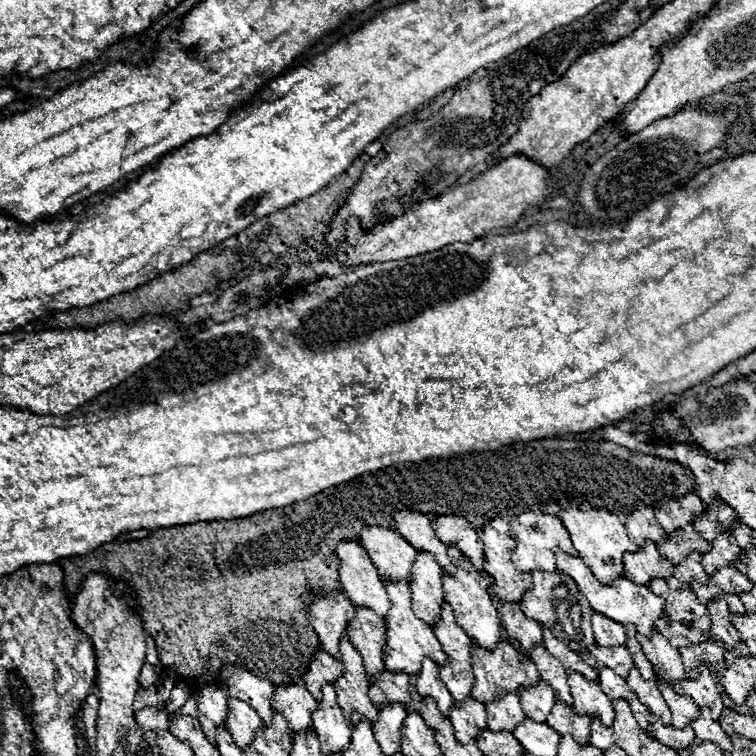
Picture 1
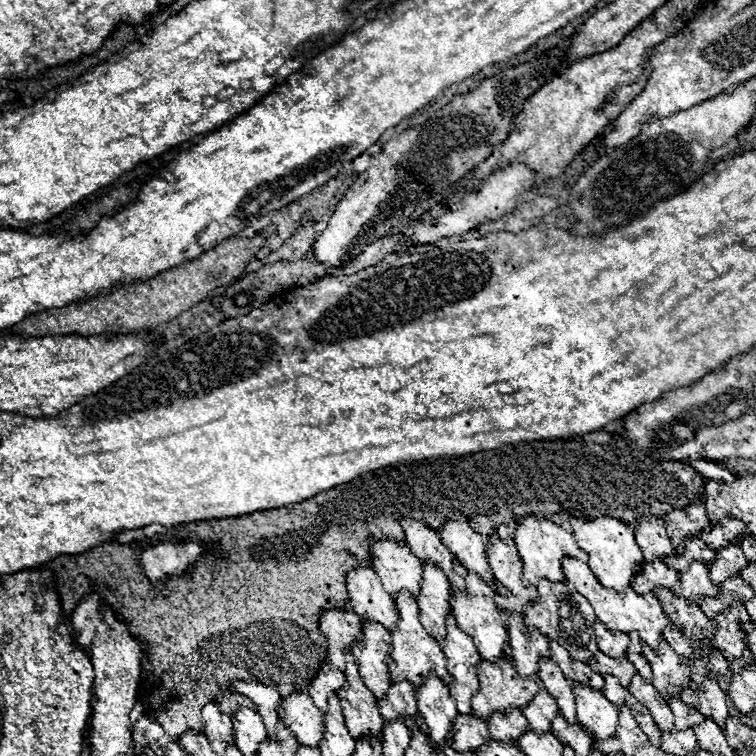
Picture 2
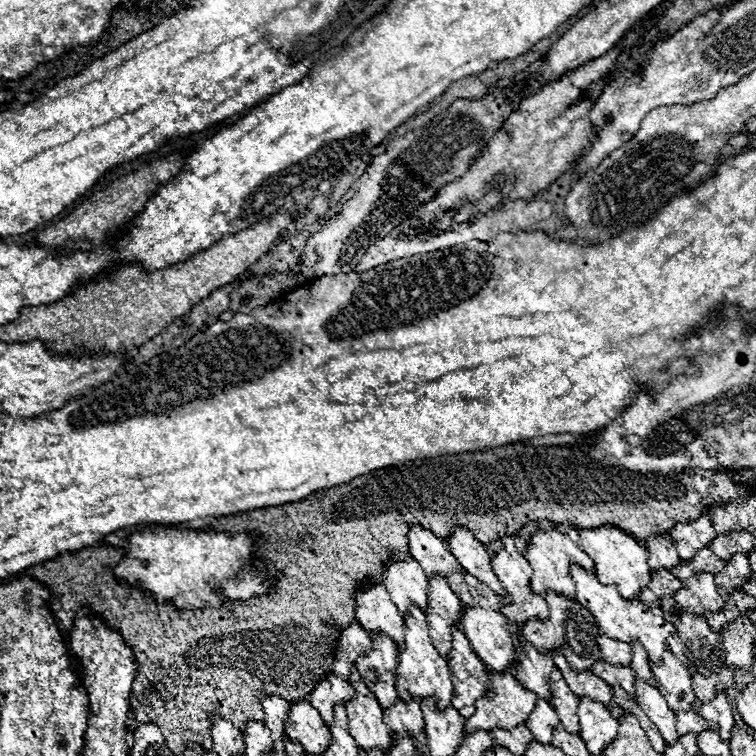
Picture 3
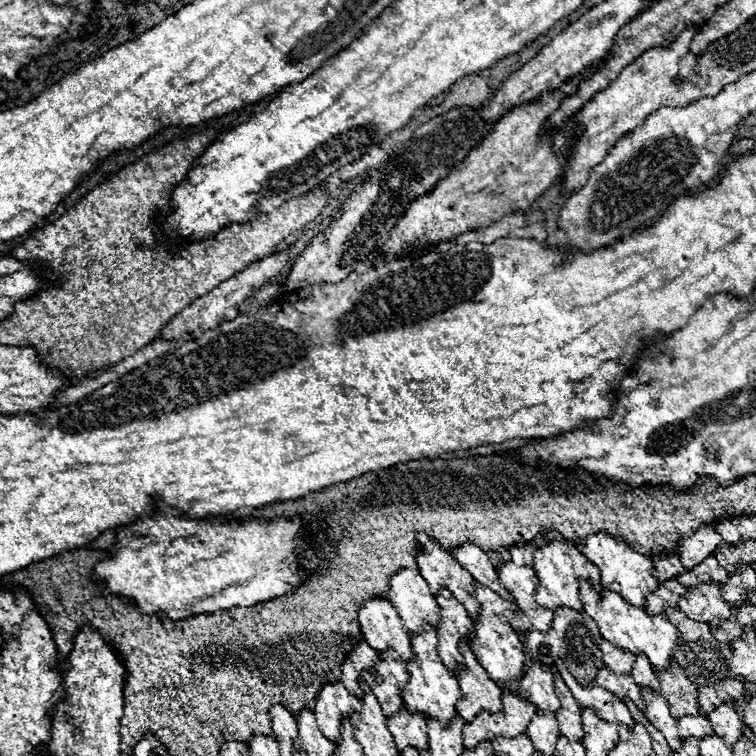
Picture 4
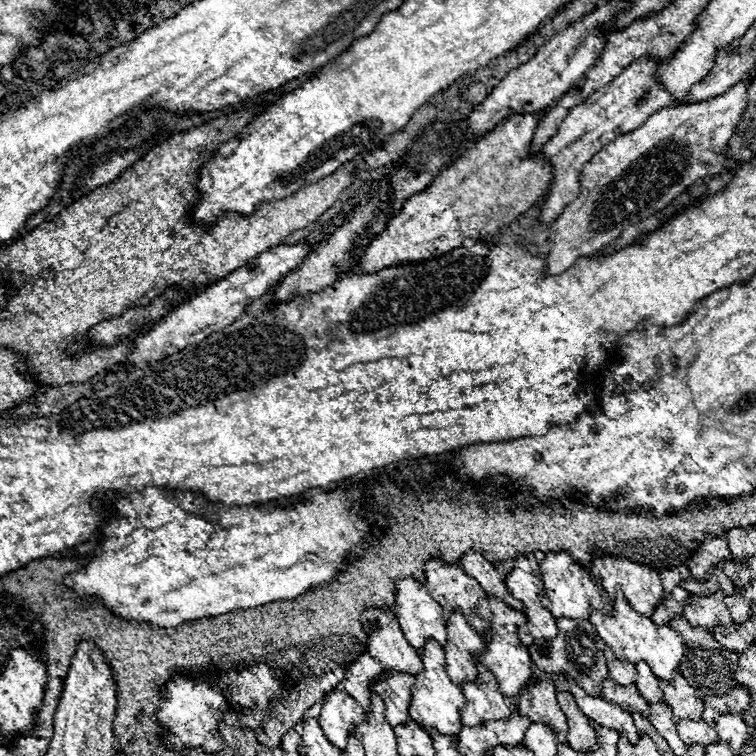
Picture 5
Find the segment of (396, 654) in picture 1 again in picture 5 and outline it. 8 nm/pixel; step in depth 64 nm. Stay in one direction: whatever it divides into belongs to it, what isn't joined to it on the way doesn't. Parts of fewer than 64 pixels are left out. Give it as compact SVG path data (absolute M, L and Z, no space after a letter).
M434 640L426 642L422 660L424 660L424 674L416 676L412 704L410 704L410 718L416 724L420 724L426 732L436 730L438 734L444 734L444 736L450 736L456 740L460 736L460 730L462 730L460 710L466 706L466 698L464 698L462 690L456 688L456 684L452 684L452 680L448 678L444 650Z

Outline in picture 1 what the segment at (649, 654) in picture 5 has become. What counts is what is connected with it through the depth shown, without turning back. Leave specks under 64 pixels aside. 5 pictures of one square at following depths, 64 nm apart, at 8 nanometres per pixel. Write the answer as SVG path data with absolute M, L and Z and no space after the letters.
M560 554L556 558L556 564L558 564L558 570L568 574L576 584L578 584L578 590L588 598L590 606L594 608L594 612L600 612L602 616L618 622L618 624L634 624L636 630L642 634L642 636L652 636L652 630L656 626L656 620L664 614L664 598L662 596L656 596L654 592L650 592L648 586L636 586L632 580L628 578L620 578L614 582L614 586L604 586L596 580L596 576L592 574L592 570L580 560L580 558L574 558L574 556L568 556L568 554Z

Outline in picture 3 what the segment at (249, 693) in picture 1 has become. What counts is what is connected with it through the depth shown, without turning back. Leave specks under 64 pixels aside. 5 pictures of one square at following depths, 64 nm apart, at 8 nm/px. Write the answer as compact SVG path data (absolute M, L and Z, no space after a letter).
M270 696L264 700L266 726L272 732L272 738L276 742L276 750L282 750L282 752L284 752L284 736L286 736L284 722L288 718L288 710L290 710L290 704L278 696Z

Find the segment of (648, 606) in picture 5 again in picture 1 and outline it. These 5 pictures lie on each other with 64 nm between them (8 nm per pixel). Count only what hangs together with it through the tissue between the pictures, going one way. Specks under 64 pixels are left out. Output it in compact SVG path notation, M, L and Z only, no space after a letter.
M578 506L562 508L560 520L564 528L570 532L570 538L574 542L574 548L580 552L582 560L592 568L594 576L602 584L612 584L616 578L624 576L624 554L636 552L638 546L630 540L626 526L620 522L616 514L610 514L608 510L580 510Z

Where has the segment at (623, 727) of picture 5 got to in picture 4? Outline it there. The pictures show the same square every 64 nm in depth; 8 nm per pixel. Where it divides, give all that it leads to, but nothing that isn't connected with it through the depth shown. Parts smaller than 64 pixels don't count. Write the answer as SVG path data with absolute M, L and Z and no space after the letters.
M558 662L556 668L580 708L592 708L598 714L598 718L602 718L610 724L626 724L628 728L634 726L634 720L632 720L626 704L620 702L616 696L610 696L610 692L600 688L596 682L592 682L590 688L580 686L580 682L566 670L566 666L562 662Z

